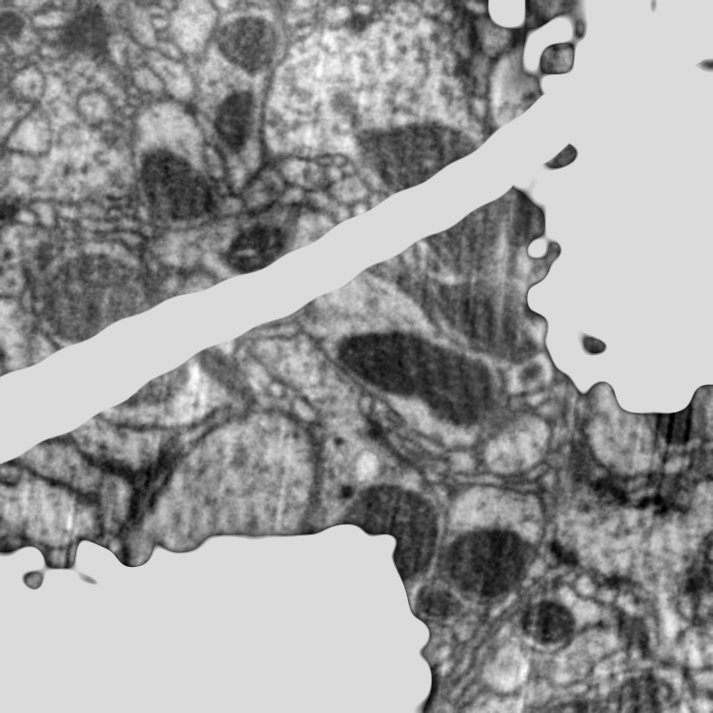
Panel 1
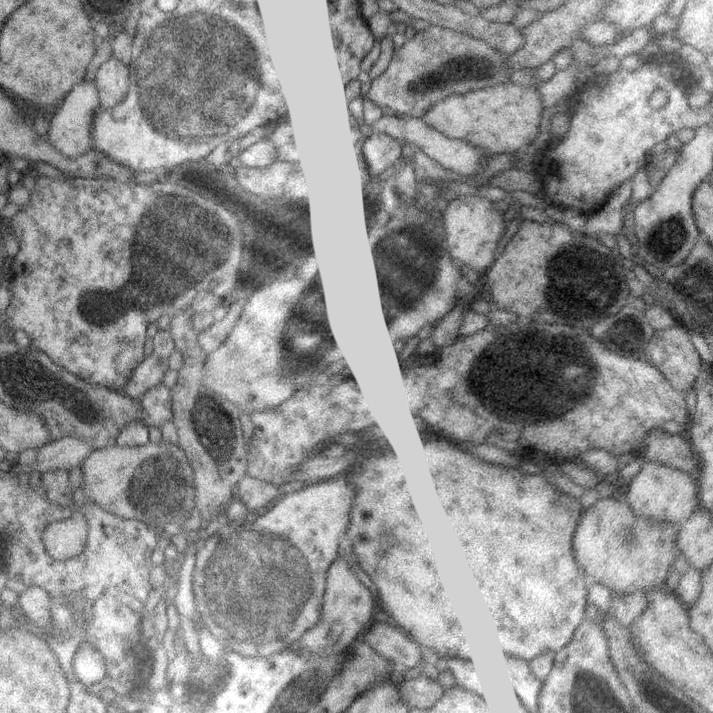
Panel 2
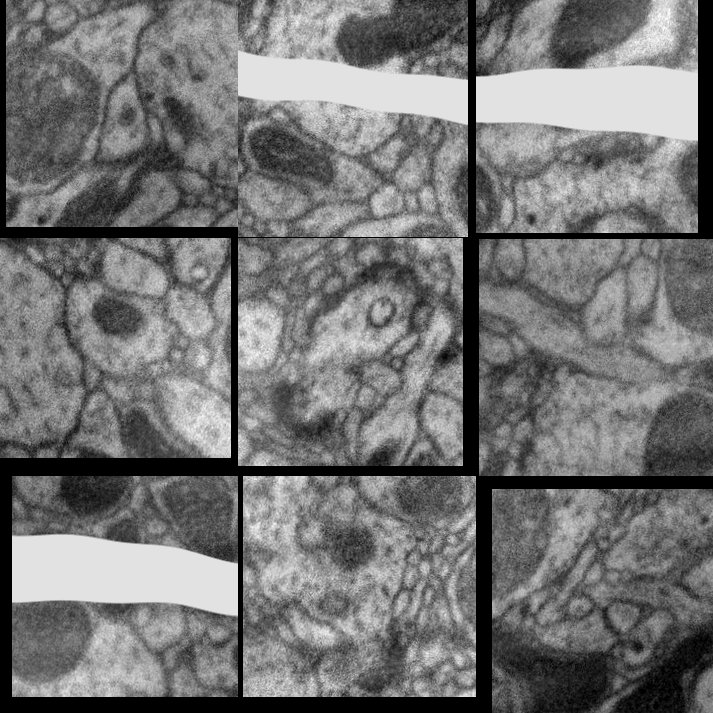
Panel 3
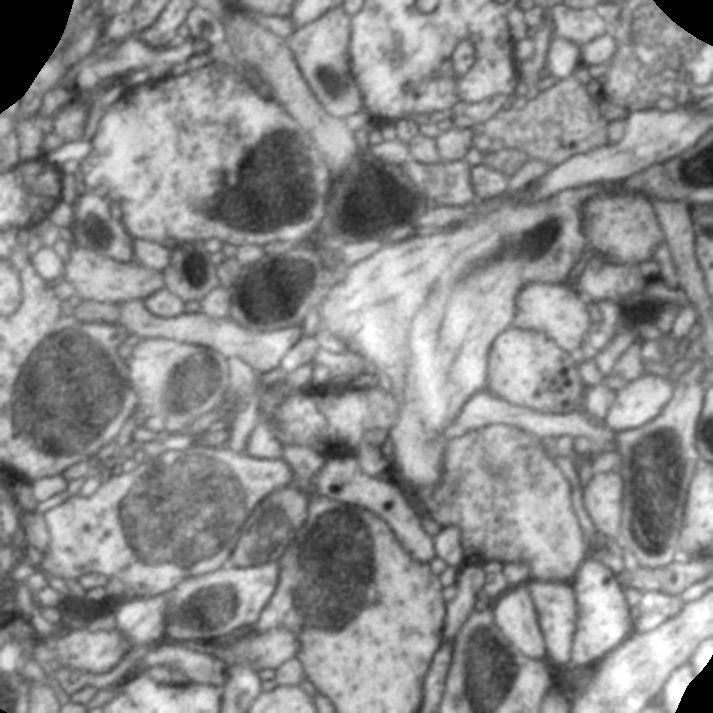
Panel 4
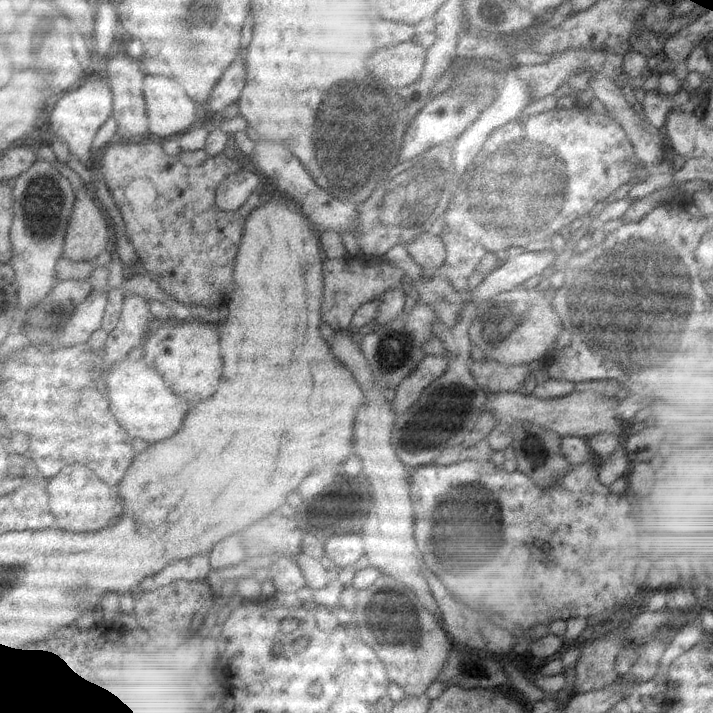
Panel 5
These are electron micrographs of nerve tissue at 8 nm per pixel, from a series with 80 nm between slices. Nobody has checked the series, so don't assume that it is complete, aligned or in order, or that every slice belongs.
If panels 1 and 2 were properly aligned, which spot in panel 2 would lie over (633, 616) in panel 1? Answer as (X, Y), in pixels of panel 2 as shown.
(689, 152)

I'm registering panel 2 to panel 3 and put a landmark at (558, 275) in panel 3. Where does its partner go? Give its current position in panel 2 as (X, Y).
(32, 79)

